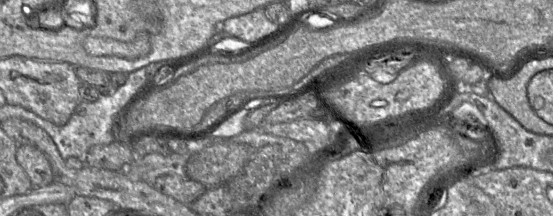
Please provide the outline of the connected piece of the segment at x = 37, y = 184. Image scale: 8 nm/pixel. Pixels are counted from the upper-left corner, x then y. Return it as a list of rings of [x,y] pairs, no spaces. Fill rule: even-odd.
[[[18,145],[16,159],[29,177],[33,188],[41,188],[54,182],[48,158],[36,147]]]

